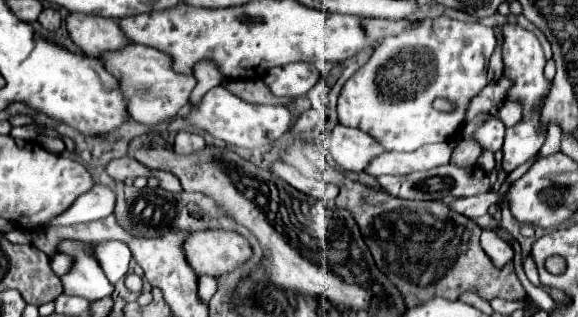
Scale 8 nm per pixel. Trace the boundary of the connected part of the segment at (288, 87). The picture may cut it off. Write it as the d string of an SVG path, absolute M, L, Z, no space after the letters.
M294 62L294 64L272 68L272 72L268 72L264 82L274 96L296 98L296 96L304 96L320 78L322 74L314 64Z

